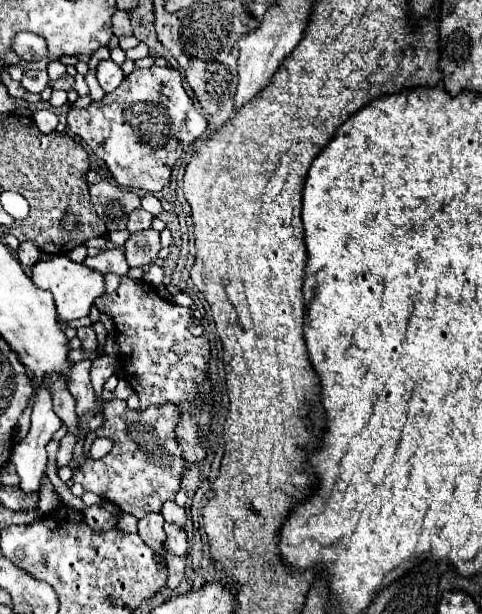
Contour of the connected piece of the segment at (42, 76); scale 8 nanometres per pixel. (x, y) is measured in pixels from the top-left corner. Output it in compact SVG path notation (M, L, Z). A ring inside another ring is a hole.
M26 71L20 79L20 85L30 93L42 93L48 85L48 73L46 71Z

